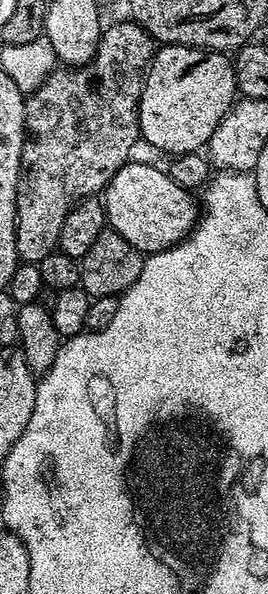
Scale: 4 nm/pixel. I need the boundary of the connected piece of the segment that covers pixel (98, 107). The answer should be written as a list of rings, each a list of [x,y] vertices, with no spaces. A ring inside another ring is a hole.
[[[131,20],[120,22],[117,26],[112,26],[103,31],[100,35],[100,43],[96,49],[95,56],[91,62],[85,66],[75,68],[57,68],[45,78],[43,84],[37,90],[27,95],[24,104],[24,157],[22,159],[22,185],[18,191],[16,200],[16,256],[21,263],[39,263],[42,256],[50,256],[50,252],[57,249],[62,232],[62,224],[66,221],[66,216],[84,198],[99,195],[107,186],[108,181],[115,176],[123,166],[127,166],[133,157],[132,149],[136,142],[141,141],[140,137],[140,97],[144,87],[144,75],[148,72],[148,66],[152,63],[152,58],[156,55],[158,46],[146,31]]]

